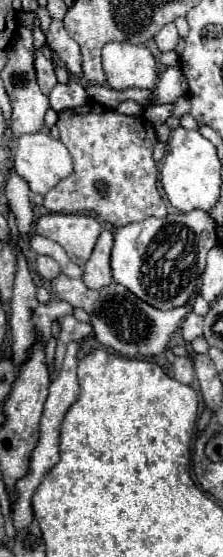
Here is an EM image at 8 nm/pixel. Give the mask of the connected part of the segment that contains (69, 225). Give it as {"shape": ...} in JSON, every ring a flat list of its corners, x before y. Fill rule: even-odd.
{"shape":[[45,214,35,222,35,232,59,242,77,266,85,266,103,226,91,214]]}

